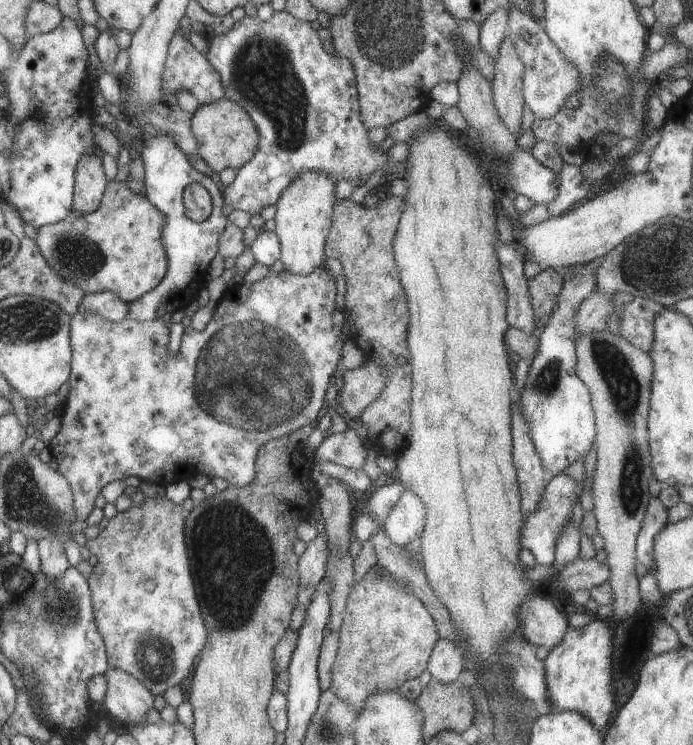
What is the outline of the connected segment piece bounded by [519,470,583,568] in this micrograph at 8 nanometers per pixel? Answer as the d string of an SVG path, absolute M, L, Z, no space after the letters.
M563 470L556 476L553 475L549 478L549 482L543 490L543 496L537 504L537 510L522 514L523 524L521 524L519 534L521 536L519 538L519 548L528 551L533 556L536 564L543 565L546 568L554 564L555 540L557 540L559 532L563 530L563 526L569 522L571 506L579 501L581 490L583 490L583 484L569 478Z

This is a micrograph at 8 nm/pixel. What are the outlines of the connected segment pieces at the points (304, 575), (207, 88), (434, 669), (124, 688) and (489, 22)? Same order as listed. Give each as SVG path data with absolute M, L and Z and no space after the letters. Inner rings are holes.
M317 534L306 543L303 554L298 557L297 573L301 591L311 591L326 574L327 563L326 536Z
M178 29L169 42L165 65L161 72L161 96L163 96L164 102L170 96L169 94L176 94L180 90L191 92L200 105L225 99L218 72L213 70L213 66L207 62L204 54L199 54L185 39L181 29Z
M438 639L431 650L426 670L435 682L448 684L462 678L463 664L461 652L451 642Z
M109 667L102 674L107 692L100 709L122 723L137 725L146 721L146 713L153 708L154 695L128 673Z
M497 8L481 22L479 32L479 43L481 50L485 50L485 54L493 60L497 58L499 52L499 44L505 38L508 20L508 11L505 8Z

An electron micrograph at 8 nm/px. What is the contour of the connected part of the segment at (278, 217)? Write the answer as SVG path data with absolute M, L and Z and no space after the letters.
M306 171L295 178L282 192L275 204L275 235L279 240L280 258L285 270L306 276L325 265L324 245L331 225L332 209L336 202L334 187L337 181L319 172Z

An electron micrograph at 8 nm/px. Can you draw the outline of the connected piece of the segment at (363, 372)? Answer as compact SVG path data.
M371 358L358 368L345 371L341 379L343 385L335 400L350 419L359 418L365 406L379 397L385 384L383 368Z

